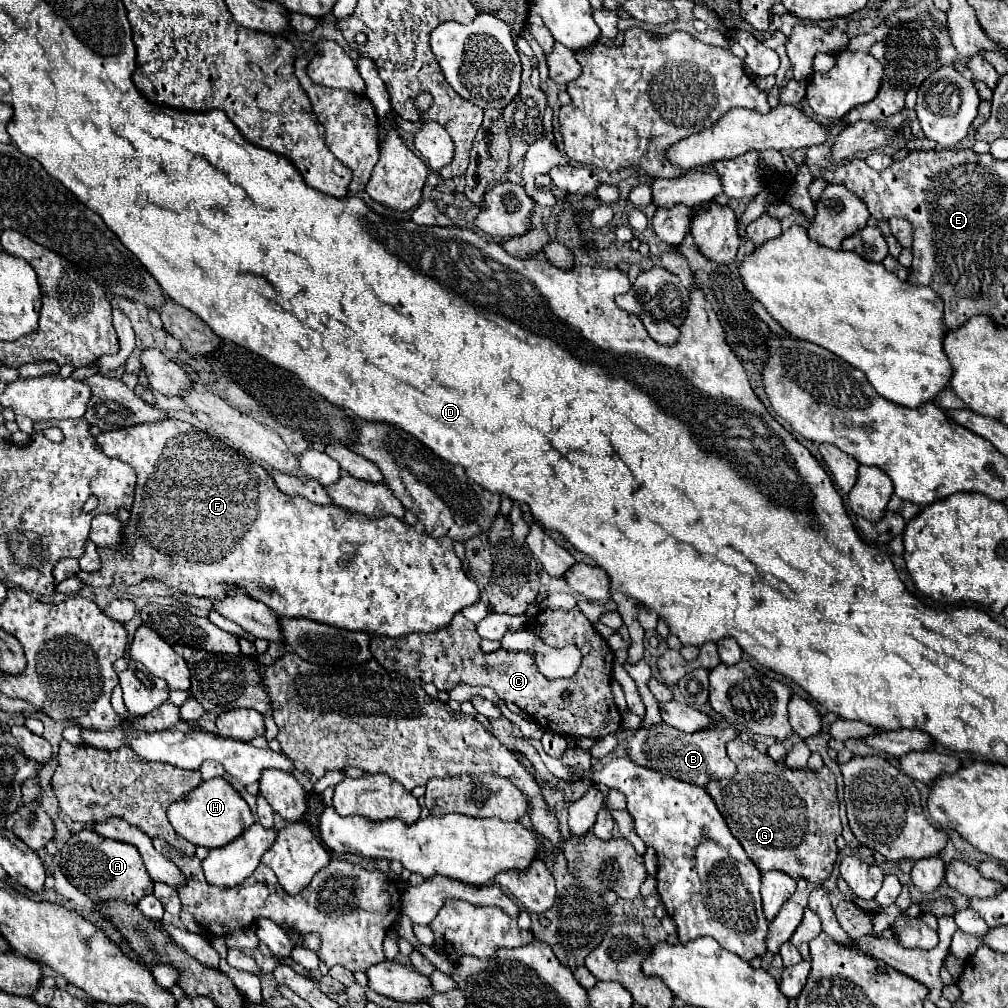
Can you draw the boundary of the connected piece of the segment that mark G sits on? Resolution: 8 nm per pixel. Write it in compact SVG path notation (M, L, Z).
M737 740L727 744L727 752L737 766L737 774L733 778L711 780L705 784L705 790L717 804L731 834L741 842L747 856L755 862L755 866L761 872L783 870L793 880L805 878L807 882L819 886L823 880L831 876L839 854L835 846L835 838L841 834L841 820L839 820L839 800L835 794L833 772L827 766L823 766L817 772L809 768L805 770L779 768L775 760L771 760L767 754L761 754L751 744L737 742Z

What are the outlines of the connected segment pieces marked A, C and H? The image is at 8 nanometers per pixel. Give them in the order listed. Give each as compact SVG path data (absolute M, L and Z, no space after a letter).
M81 830L71 834L71 838L61 848L61 872L67 880L91 900L97 898L125 898L127 902L139 902L151 892L153 880L149 878L141 854L135 846L101 838L95 830Z
M577 606L571 610L547 608L531 616L525 628L529 632L535 632L551 648L563 648L567 644L575 644L583 654L577 672L571 678L549 680L539 672L535 656L529 652L511 652L499 648L491 654L483 654L479 648L481 638L477 636L475 624L469 622L463 614L457 614L447 628L429 634L407 634L395 640L385 636L371 636L369 648L373 658L381 662L381 666L403 674L405 678L417 682L419 686L431 682L437 686L437 690L445 692L449 692L457 684L489 686L505 702L517 704L547 732L571 738L587 736L593 740L601 740L607 734L615 734L621 728L621 714L613 702L609 686L613 670L613 650L609 648L607 640L599 636L599 632L585 618L585 614Z
M225 778L201 782L183 800L171 804L167 810L167 816L179 836L183 836L195 846L205 846L205 848L225 846L233 842L237 834L243 834L251 824L255 824L255 818L247 802L237 794L237 790L231 788L231 784Z

